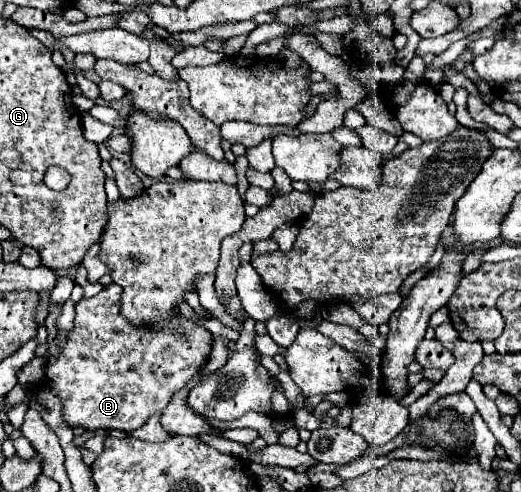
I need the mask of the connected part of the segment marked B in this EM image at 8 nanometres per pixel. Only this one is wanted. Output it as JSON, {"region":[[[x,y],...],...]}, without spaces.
{"region":[[[110,283],[98,295],[82,299],[76,305],[74,331],[68,335],[58,359],[48,365],[48,387],[62,399],[64,417],[70,427],[108,427],[120,431],[134,431],[142,427],[152,413],[162,413],[170,397],[190,381],[190,377],[198,371],[198,367],[210,353],[210,331],[180,313],[174,313],[174,317],[170,317],[170,321],[166,321],[166,325],[160,325],[158,329],[134,329],[132,325],[126,325],[126,319],[118,309],[120,293],[122,289],[116,283]]]}

